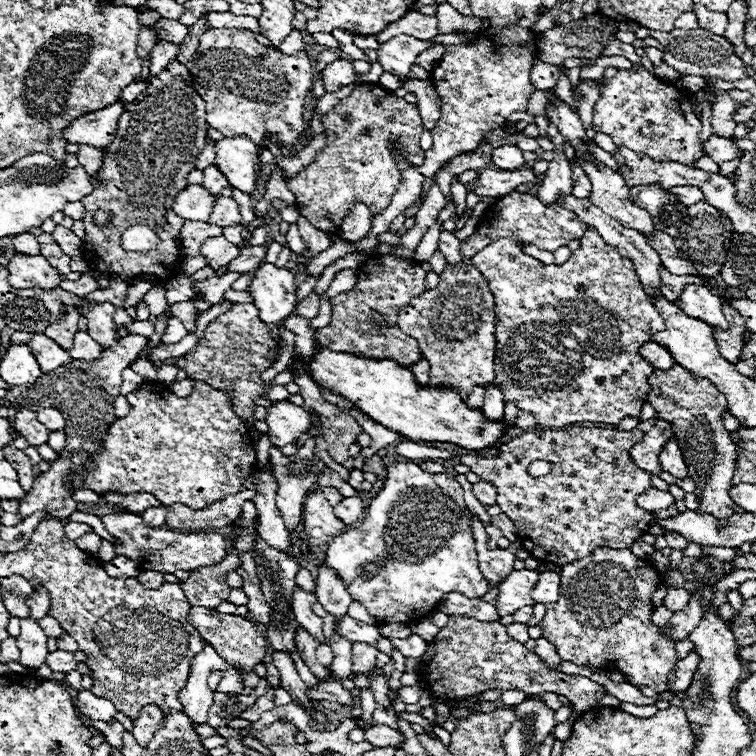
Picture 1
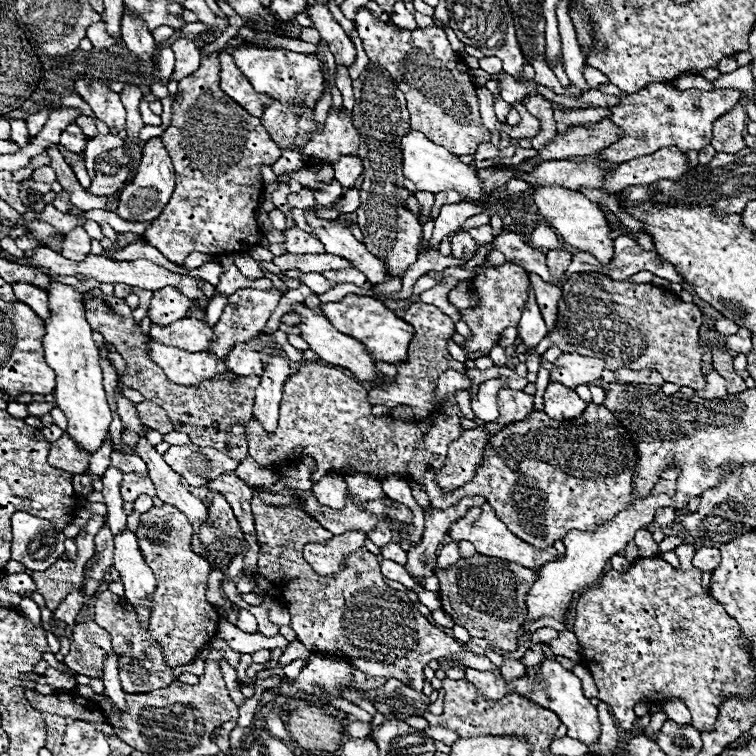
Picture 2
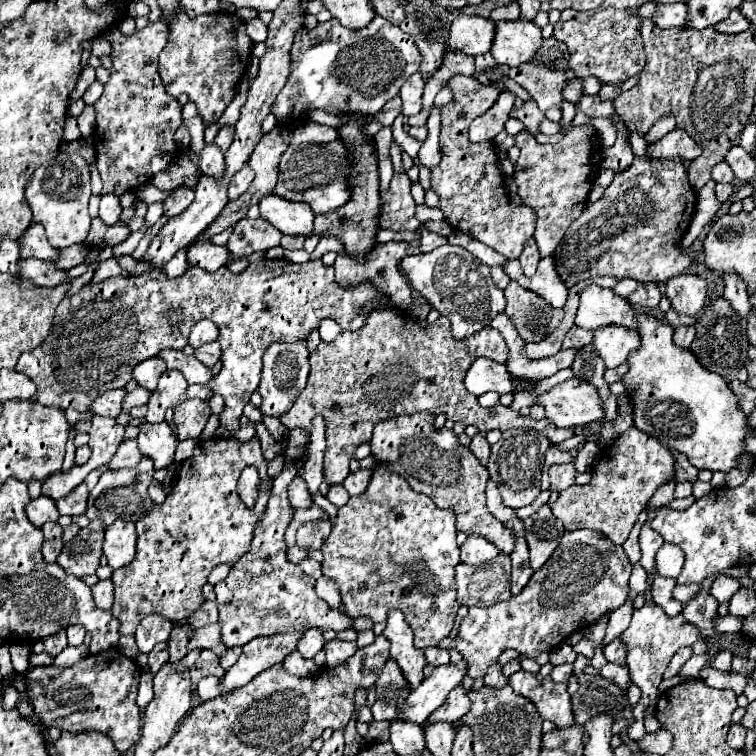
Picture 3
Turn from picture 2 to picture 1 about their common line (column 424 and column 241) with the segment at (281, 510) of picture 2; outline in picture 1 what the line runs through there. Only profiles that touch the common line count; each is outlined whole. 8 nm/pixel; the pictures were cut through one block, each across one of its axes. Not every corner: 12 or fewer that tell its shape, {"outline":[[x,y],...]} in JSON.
{"outline":[[192,608],[188,620],[234,668],[266,656],[262,632],[240,616]]}

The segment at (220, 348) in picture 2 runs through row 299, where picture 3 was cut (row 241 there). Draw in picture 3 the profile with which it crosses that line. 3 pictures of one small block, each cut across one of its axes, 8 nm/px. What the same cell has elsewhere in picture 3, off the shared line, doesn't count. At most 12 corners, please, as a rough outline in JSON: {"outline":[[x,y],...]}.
{"outline":[[242,218],[226,244],[242,258],[278,246],[284,234],[264,218]]}

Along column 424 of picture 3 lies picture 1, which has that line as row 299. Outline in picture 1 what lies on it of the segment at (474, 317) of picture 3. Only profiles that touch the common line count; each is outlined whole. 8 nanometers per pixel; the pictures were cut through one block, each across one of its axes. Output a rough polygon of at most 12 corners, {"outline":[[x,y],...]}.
{"outline":[[260,264],[250,280],[264,324],[294,314],[296,278],[274,264]]}

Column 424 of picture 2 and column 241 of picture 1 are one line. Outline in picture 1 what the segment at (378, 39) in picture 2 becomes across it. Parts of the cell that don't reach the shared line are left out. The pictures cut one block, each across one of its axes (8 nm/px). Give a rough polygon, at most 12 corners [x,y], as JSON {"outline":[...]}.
{"outline":[[202,34],[188,62],[206,122],[256,146],[302,140],[306,52],[234,52]]}

